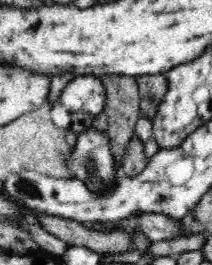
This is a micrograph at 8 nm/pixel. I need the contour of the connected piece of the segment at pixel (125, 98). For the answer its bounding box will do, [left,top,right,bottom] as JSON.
[101,76,141,166]

